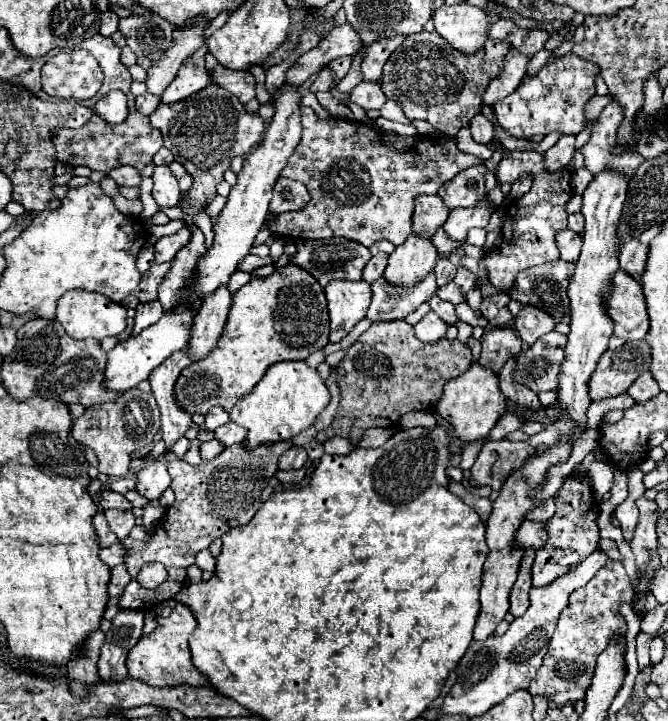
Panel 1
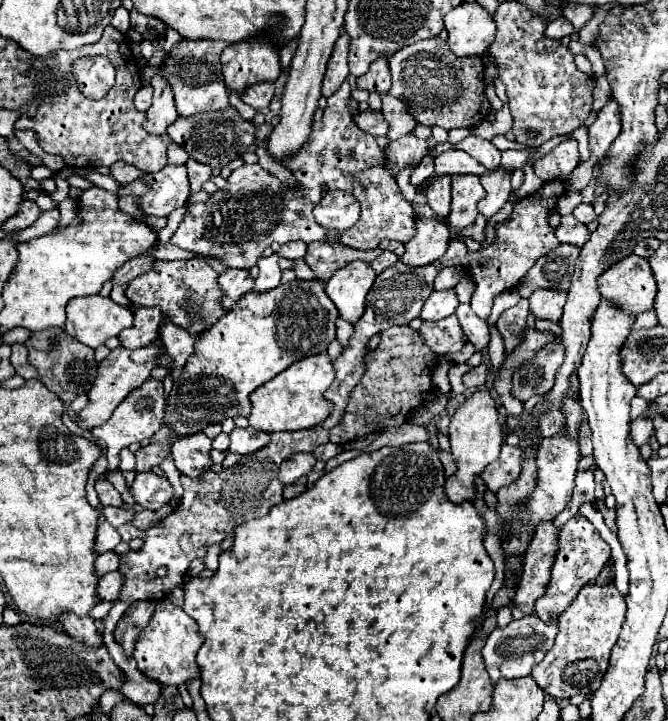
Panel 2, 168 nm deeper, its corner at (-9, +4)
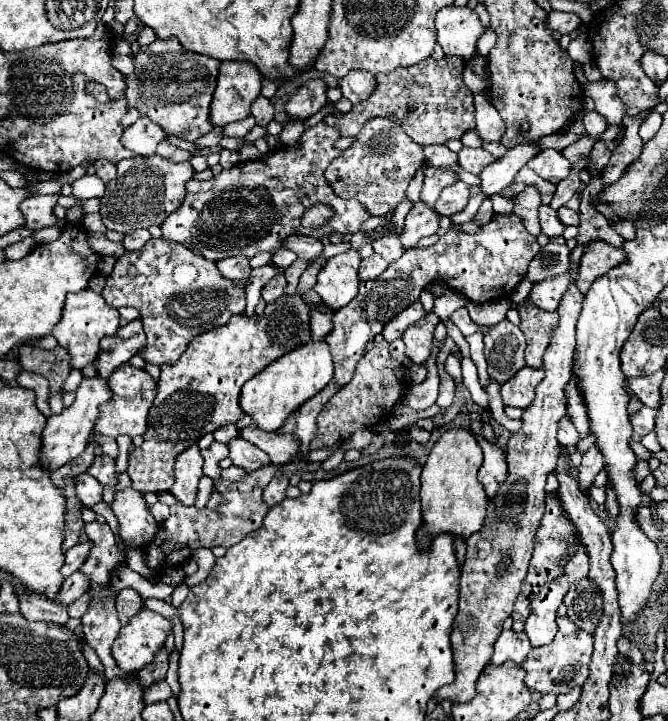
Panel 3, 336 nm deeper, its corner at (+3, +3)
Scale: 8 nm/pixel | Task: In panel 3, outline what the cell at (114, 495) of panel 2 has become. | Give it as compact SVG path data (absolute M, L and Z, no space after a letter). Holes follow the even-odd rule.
M82 474L78 480L76 480L76 496L80 498L80 502L84 506L94 506L98 502L102 502L102 484L92 478L90 474Z

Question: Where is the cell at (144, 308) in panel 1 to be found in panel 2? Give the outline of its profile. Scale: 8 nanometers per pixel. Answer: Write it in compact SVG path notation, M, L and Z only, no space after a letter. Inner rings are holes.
M140 307L134 313L134 325L130 329L124 329L118 339L120 345L126 349L138 349L150 345L158 337L162 315L154 307Z

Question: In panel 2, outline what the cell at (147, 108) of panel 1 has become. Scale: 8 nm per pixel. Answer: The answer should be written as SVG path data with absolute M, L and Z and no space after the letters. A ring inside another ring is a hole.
M146 85L146 87L140 87L138 93L136 93L136 109L146 113L152 105L152 87Z

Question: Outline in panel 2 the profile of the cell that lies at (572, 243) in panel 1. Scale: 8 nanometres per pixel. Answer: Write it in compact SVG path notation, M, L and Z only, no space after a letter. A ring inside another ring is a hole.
M564 215L558 229L556 229L556 237L560 239L560 243L570 243L570 245L576 245L576 247L584 247L590 233L588 233L584 223L574 219L574 215Z

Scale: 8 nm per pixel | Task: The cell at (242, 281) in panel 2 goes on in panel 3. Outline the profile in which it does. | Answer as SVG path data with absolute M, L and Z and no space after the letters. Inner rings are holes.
M234 256L234 258L228 258L228 260L220 260L218 264L218 270L224 278L232 280L232 284L246 284L248 276L250 276L250 266L248 266L248 260L244 256Z

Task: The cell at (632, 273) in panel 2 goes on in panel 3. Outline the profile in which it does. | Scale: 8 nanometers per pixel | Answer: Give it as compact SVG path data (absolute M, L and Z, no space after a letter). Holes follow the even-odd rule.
M592 240L592 244L586 248L580 260L580 270L576 274L578 290L586 294L596 278L600 278L612 266L624 264L624 260L626 260L626 252L622 248L614 248L604 240Z

